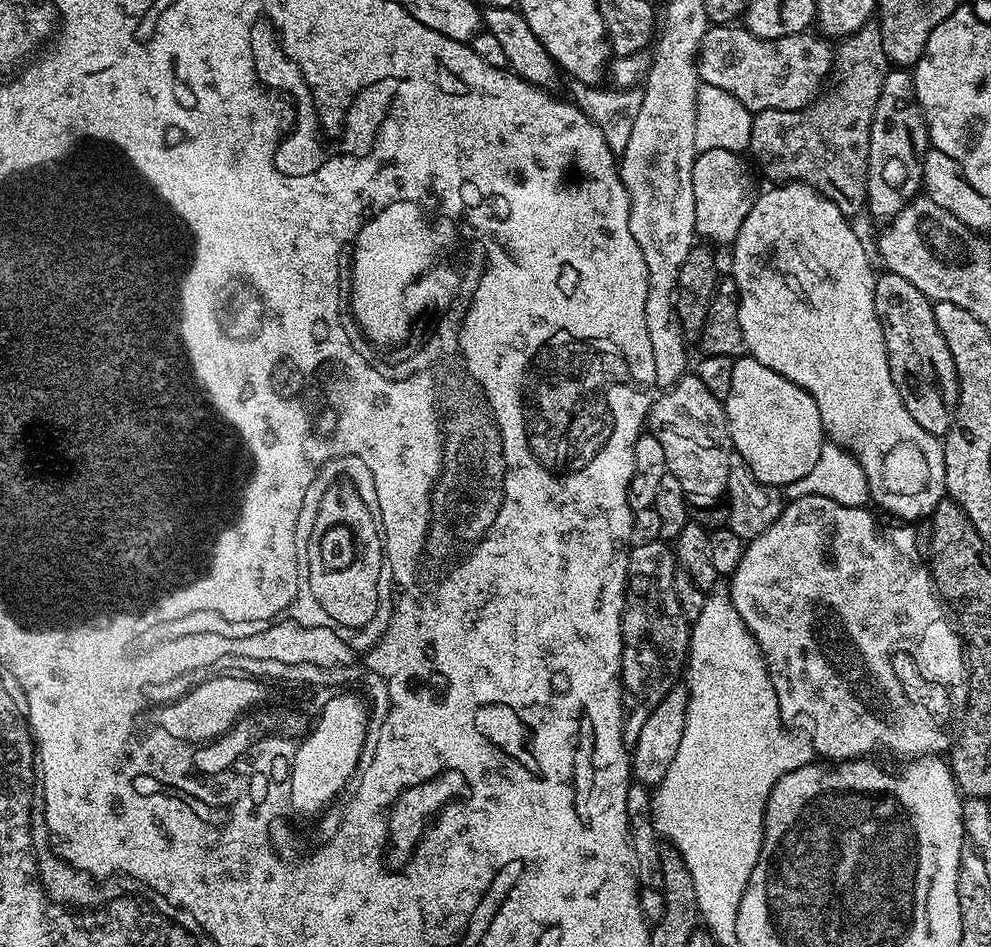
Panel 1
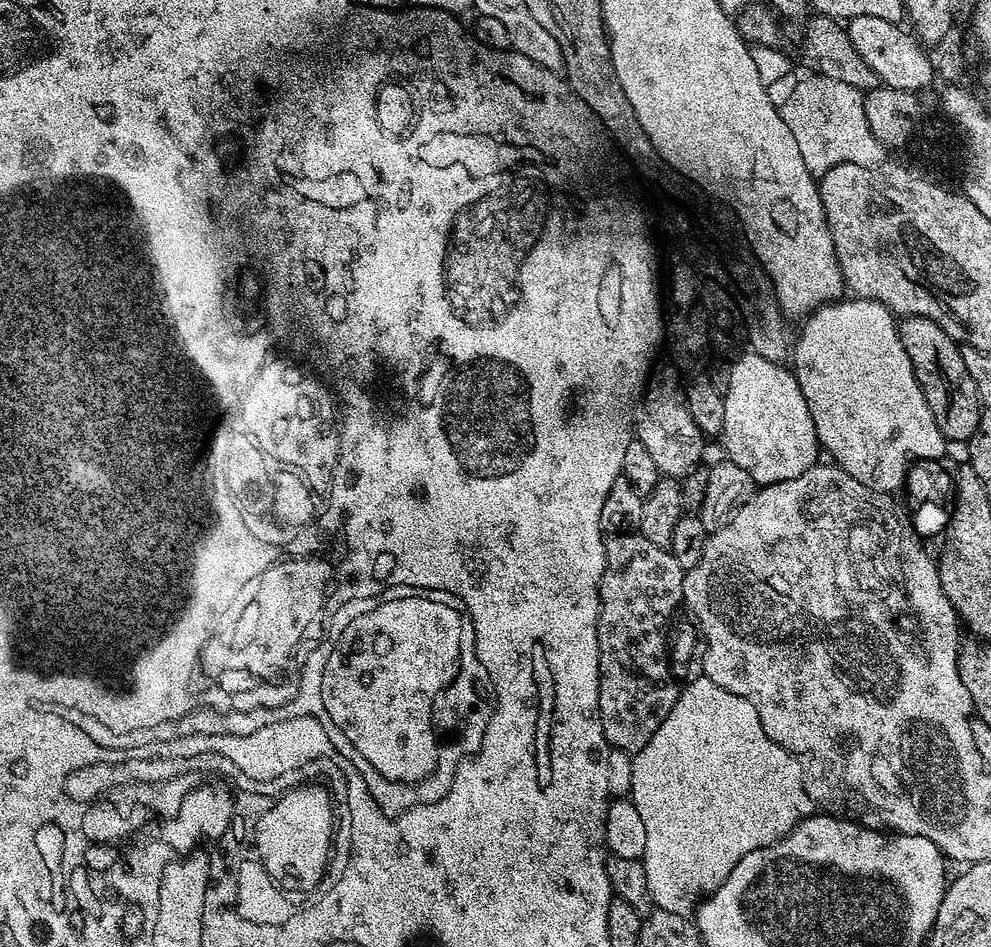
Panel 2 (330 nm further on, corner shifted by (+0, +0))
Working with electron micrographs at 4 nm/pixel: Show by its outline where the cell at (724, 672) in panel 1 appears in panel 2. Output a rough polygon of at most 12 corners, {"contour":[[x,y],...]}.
{"contour":[[703,675],[631,757],[652,903],[687,913],[813,815]]}

